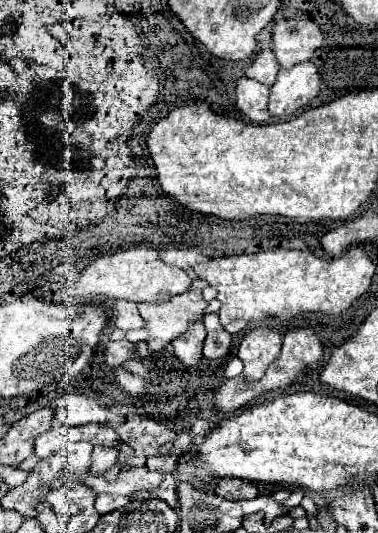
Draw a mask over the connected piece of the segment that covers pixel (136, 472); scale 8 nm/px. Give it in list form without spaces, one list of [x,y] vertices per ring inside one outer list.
[[[131,468],[127,472],[121,472],[117,482],[111,484],[109,494],[119,494],[119,496],[135,496],[139,492],[153,492],[161,486],[163,474],[143,468]]]

